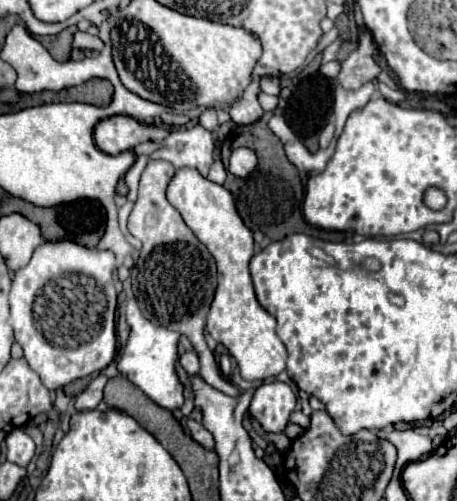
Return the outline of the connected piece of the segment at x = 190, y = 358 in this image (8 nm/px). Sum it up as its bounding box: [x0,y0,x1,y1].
[179,351,199,375]

